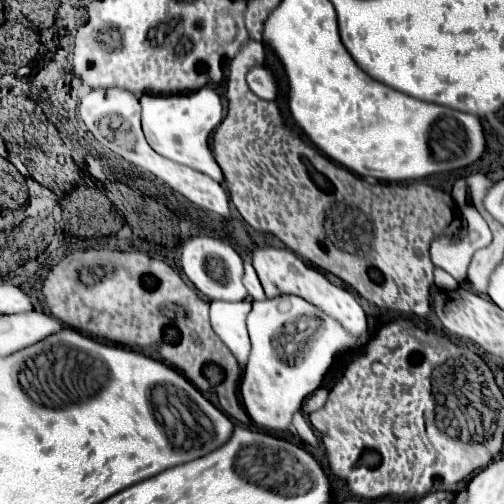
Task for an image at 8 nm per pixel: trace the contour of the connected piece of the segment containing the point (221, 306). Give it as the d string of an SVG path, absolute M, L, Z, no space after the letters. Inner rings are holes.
M244 299L238 303L212 301L210 321L216 335L224 335L224 341L230 341L230 351L234 357L242 357L242 363L248 361L250 339L246 331L246 315L252 309L252 301Z

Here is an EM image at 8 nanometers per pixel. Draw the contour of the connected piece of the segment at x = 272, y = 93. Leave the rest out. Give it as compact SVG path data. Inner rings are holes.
M265 63L252 67L252 71L248 71L248 75L246 75L246 81L248 81L248 87L252 89L252 93L256 93L260 99L274 101L278 97L276 77ZM250 77L252 77L252 81L250 81Z

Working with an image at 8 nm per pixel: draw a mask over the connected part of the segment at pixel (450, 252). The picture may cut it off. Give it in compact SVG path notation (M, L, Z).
M464 203L460 213L462 227L458 237L436 237L430 243L430 261L434 267L450 273L458 283L464 283L466 269L474 251L486 245L486 221L480 213L476 213L476 205L468 207L468 203Z

